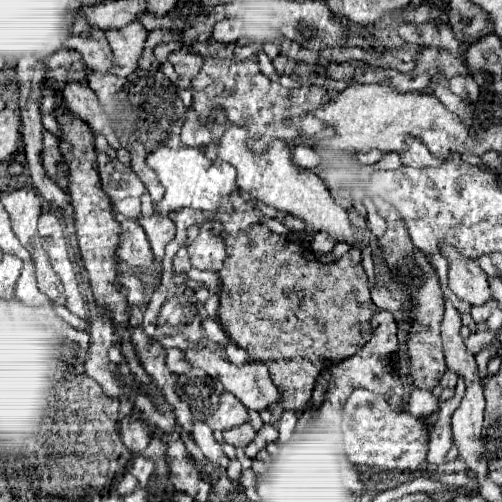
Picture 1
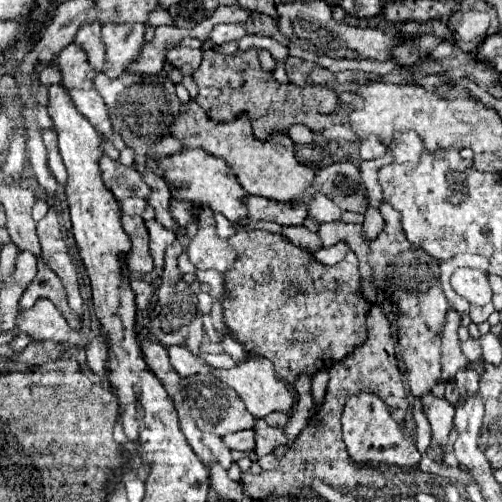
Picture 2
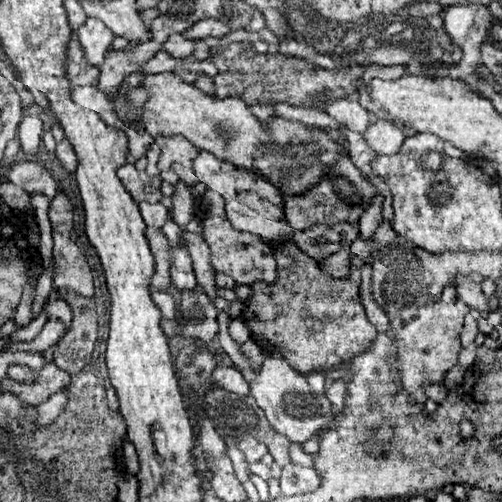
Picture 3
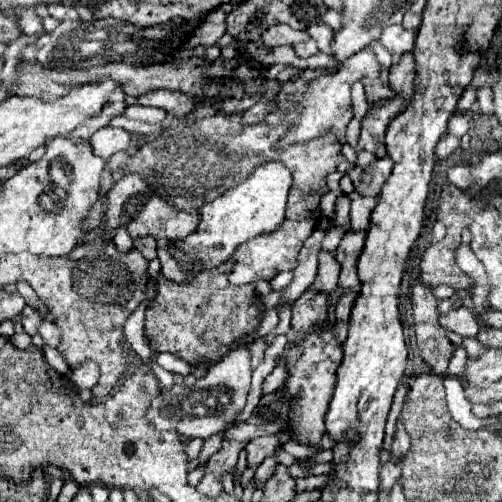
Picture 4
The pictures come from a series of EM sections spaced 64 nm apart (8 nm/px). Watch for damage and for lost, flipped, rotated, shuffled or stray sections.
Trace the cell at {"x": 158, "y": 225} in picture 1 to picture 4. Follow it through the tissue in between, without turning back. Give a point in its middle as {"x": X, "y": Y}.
{"x": 327, "y": 274}

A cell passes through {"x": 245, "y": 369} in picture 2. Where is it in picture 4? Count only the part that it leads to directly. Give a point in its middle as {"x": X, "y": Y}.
{"x": 198, "y": 412}

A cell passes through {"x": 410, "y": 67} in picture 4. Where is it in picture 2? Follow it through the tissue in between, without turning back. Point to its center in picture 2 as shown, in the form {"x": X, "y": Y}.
{"x": 77, "y": 72}

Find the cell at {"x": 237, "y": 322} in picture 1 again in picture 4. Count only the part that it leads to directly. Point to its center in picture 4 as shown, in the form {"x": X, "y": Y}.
{"x": 200, "y": 322}

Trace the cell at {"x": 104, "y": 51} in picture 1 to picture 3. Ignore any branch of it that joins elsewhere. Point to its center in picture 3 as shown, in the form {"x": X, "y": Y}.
{"x": 75, "y": 12}

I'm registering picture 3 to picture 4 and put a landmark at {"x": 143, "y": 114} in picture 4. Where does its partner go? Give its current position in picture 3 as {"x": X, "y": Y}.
{"x": 346, "y": 109}

